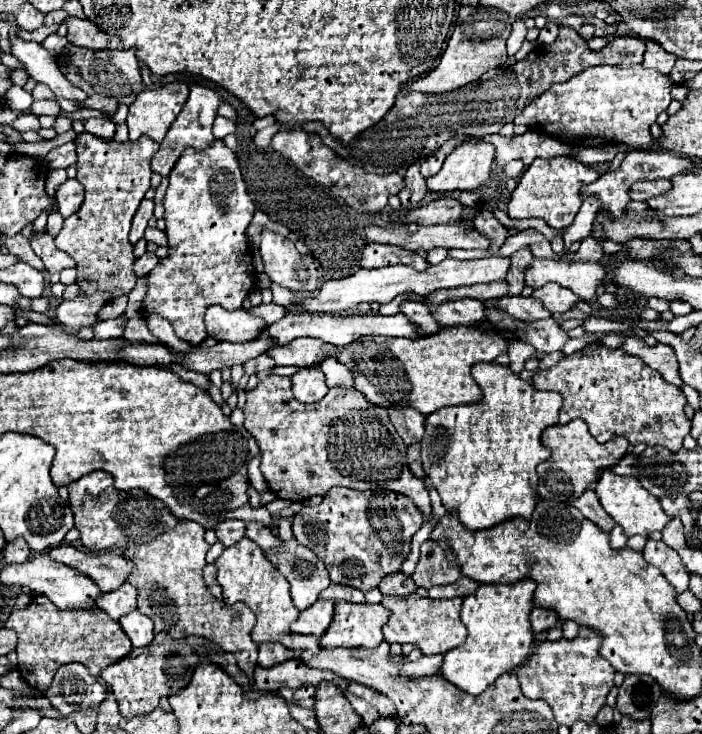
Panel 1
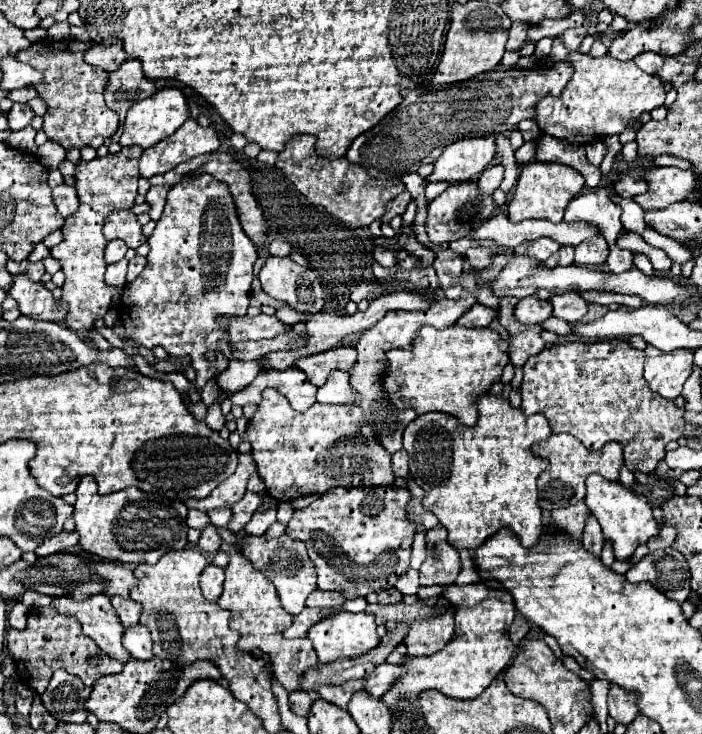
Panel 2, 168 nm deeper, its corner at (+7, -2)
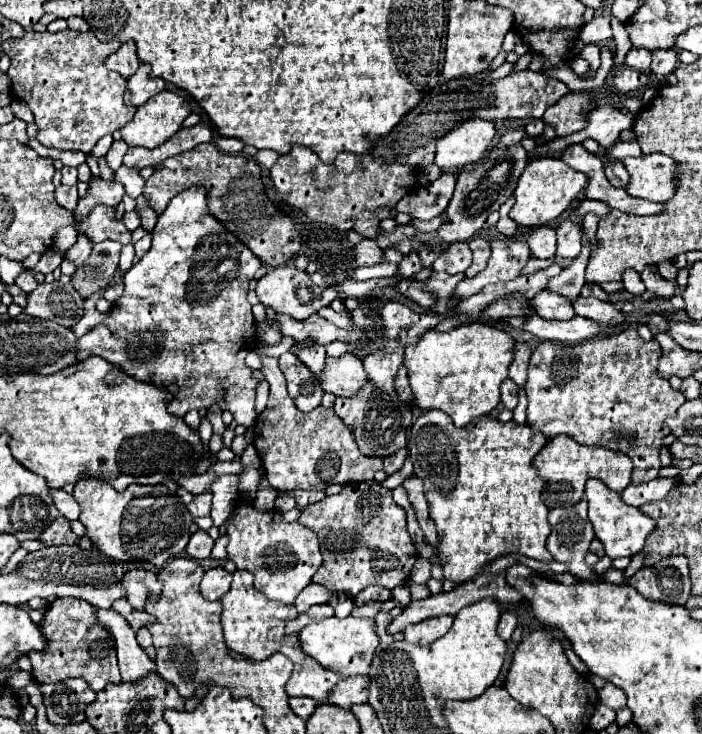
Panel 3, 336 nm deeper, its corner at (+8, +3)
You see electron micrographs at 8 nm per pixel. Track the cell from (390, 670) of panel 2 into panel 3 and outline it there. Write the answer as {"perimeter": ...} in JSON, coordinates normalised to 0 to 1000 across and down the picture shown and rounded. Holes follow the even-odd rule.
{"perimeter":[[[497,922],[494,928],[483,928],[472,939],[463,958],[480,960],[486,966],[500,966],[500,960],[523,958],[523,922]]]}

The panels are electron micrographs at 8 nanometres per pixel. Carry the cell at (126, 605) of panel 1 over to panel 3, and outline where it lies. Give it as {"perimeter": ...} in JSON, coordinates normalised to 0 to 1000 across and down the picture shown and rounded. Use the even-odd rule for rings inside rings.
{"perimeter":[[[172,816],[172,822],[170,822],[170,819],[164,822],[164,830],[167,830],[170,835],[175,835],[175,841],[181,843],[181,849],[184,849],[192,860],[201,857],[201,854],[209,854],[209,851],[215,851],[215,849],[221,846],[218,838],[212,838],[212,835],[207,835],[207,832],[187,830],[175,816]]]}

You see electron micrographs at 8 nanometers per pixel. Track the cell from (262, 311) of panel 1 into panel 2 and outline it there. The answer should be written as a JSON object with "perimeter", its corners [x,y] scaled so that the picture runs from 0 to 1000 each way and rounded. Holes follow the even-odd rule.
{"perimeter":[[[399,420],[399,422],[393,422],[393,431],[396,431],[396,436],[402,436],[405,441],[410,441],[410,444],[419,444],[422,439],[433,439],[436,433],[430,431],[430,428],[425,428],[422,422],[416,422],[416,420]]]}

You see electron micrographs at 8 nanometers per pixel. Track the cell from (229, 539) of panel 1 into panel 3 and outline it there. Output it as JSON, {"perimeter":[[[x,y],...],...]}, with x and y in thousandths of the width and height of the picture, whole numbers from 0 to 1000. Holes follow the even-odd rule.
{"perimeter":[[[281,723],[278,729],[272,729],[264,751],[275,762],[295,762],[301,756],[303,743],[306,743],[306,737],[292,723]]]}

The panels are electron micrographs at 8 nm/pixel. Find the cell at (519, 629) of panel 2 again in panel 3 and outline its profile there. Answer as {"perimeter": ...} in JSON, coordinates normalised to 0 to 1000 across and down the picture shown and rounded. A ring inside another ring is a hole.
{"perimeter":[[[717,832],[714,843],[711,843],[711,851],[708,851],[708,865],[717,873],[725,873],[731,860],[734,860],[734,854],[736,854],[736,841],[728,832]]]}

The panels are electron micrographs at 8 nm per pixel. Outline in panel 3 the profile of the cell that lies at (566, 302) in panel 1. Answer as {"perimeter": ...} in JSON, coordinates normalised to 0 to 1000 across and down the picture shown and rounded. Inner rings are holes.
{"perimeter":[[[822,405],[816,410],[816,418],[819,418],[819,426],[825,432],[836,432],[836,435],[845,435],[850,437],[853,443],[870,443],[870,446],[885,446],[887,443],[887,435],[890,429],[868,410],[856,410],[856,407],[833,407],[833,405]]]}

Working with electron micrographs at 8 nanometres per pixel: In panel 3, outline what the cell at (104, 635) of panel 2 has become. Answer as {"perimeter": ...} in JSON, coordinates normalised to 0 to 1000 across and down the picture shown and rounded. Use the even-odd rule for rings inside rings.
{"perimeter":[[[138,830],[141,849],[155,857],[164,868],[167,892],[170,892],[170,911],[172,922],[181,931],[195,931],[207,925],[212,917],[224,917],[224,906],[192,873],[192,860],[175,841],[161,830]]]}

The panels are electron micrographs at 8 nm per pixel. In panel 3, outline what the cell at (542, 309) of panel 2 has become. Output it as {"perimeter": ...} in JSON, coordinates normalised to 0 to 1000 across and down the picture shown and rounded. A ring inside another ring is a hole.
{"perimeter":[[[776,396],[768,399],[768,405],[762,405],[762,410],[756,410],[756,416],[762,416],[762,426],[768,426],[774,435],[816,435],[819,424],[816,424],[816,413],[813,407],[788,399],[788,396]]]}

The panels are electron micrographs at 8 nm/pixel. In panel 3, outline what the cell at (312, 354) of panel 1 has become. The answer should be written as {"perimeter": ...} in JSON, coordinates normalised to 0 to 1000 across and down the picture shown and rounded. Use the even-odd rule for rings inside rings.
{"perimeter":[[[494,481],[483,489],[466,486],[460,511],[454,514],[457,527],[483,541],[506,541],[506,535],[526,519],[514,489],[503,481]]]}

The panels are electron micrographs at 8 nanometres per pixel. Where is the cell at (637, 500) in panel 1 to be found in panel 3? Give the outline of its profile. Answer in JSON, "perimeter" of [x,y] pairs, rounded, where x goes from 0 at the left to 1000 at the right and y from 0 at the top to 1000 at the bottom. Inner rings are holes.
{"perimeter":[[[853,653],[836,655],[833,677],[836,677],[836,685],[839,685],[839,710],[842,710],[845,721],[848,721],[848,732],[859,740],[862,753],[865,753],[870,762],[907,756],[907,753],[916,748],[922,729],[933,721],[933,710],[927,710],[927,704],[916,702],[907,691],[893,688],[893,685],[885,680],[885,674],[876,674],[876,672],[873,672],[870,666],[865,666],[865,661],[859,661],[859,655],[853,655]]]}

